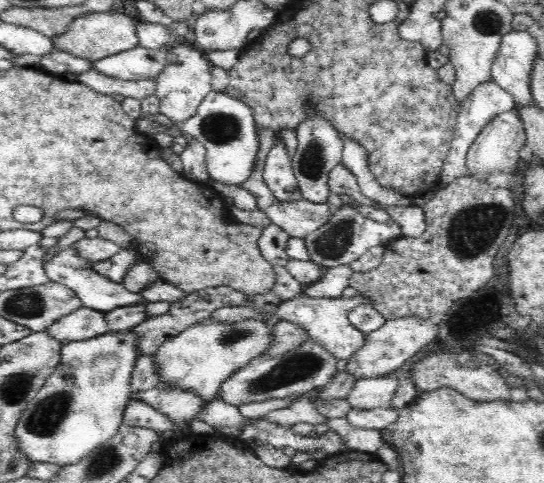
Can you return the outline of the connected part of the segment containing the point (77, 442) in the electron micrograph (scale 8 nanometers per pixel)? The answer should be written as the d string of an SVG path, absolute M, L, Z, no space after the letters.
M129 331L62 345L61 360L37 395L23 410L16 437L23 455L32 462L71 465L114 437L131 396L132 372L138 357L137 335Z

